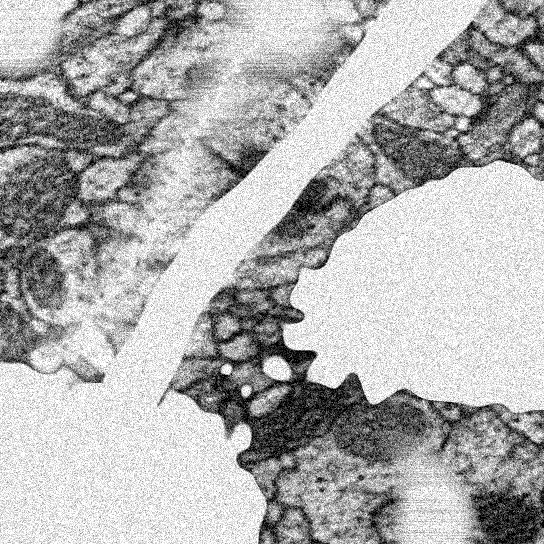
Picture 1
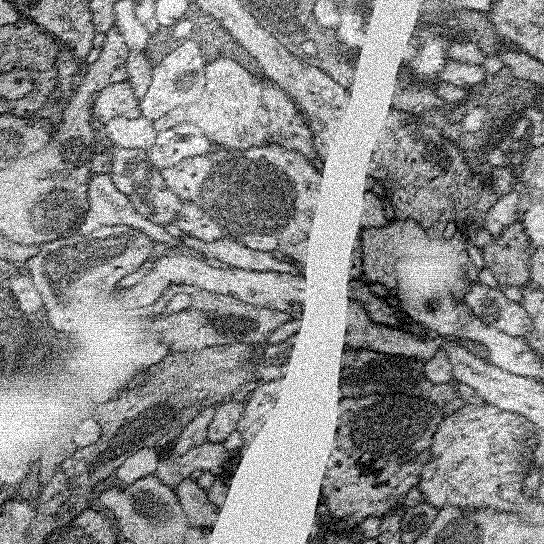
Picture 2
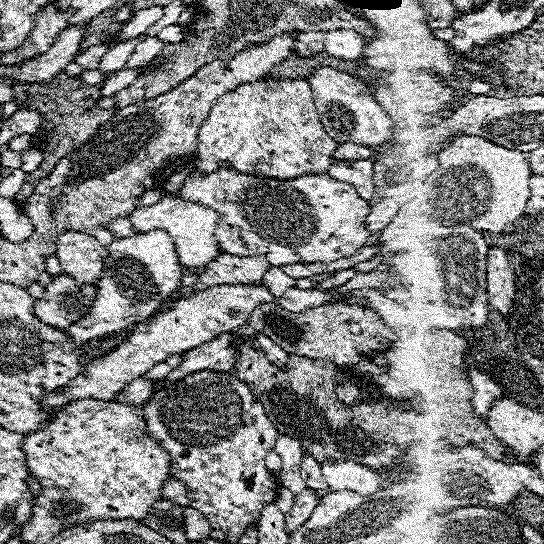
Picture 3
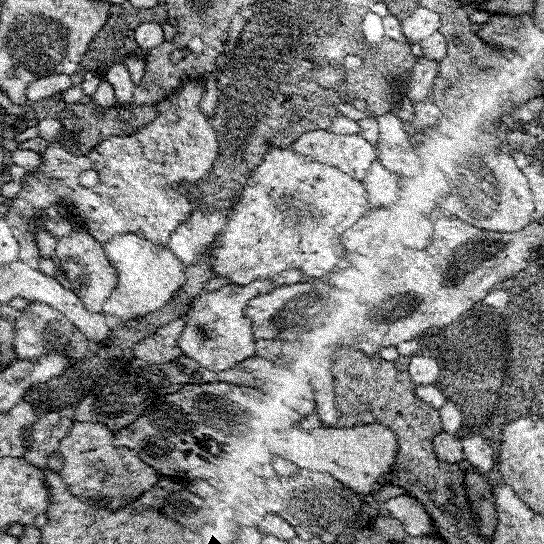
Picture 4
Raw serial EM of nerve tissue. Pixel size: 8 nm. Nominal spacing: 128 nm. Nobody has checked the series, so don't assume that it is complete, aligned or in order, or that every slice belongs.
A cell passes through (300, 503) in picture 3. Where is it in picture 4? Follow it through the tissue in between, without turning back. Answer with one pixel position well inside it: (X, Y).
(274, 526)

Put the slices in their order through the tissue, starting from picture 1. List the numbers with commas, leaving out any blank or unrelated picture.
1, 3, 2, 4

